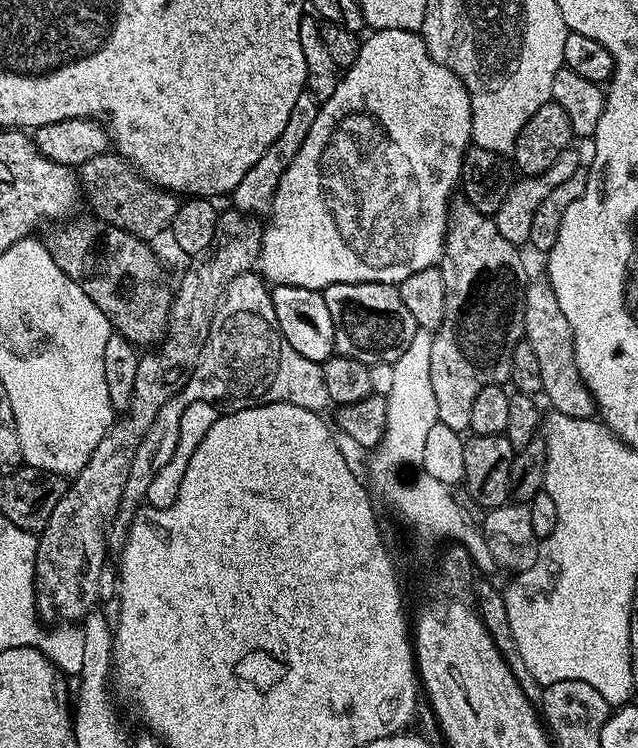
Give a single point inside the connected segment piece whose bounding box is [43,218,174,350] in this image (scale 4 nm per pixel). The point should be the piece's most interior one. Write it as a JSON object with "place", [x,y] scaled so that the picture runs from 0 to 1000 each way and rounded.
{"place":[190,368]}

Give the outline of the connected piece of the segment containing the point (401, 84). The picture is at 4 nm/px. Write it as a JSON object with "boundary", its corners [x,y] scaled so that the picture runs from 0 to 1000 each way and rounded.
{"boundary":[[[591,37],[578,41],[575,47],[569,49],[564,66],[561,67],[561,78],[555,78],[555,88],[538,92],[533,108],[530,110],[530,120],[524,120],[524,126],[517,126],[517,131],[502,139],[498,152],[492,158],[492,168],[486,168],[486,179],[480,179],[480,184],[473,190],[473,201],[467,201],[467,206],[461,206],[461,217],[455,217],[455,222],[448,222],[448,233],[442,233],[442,243],[436,243],[436,254],[429,259],[426,281],[418,285],[417,298],[411,305],[408,346],[404,349],[406,368],[412,369],[415,376],[426,382],[447,380],[448,382],[473,382],[475,385],[492,385],[497,388],[516,385],[519,380],[553,380],[555,377],[592,377],[594,380],[618,380],[624,382],[636,372],[655,366],[655,361],[668,361],[669,358],[688,354],[696,341],[696,320],[702,311],[705,274],[712,267],[708,255],[712,255],[713,251],[716,255],[718,247],[723,245],[727,233],[727,207],[732,206],[738,193],[740,148],[737,147],[737,126],[730,120],[730,115],[699,87],[680,83],[680,78],[674,75],[674,67],[668,61],[663,47],[660,47],[658,43],[644,43],[643,40],[605,40],[603,37]]]}

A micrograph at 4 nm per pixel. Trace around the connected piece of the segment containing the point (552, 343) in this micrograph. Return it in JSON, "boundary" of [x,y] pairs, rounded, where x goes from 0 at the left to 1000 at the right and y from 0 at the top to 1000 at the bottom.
{"boundary":[[[835,373],[824,388],[821,455],[837,467],[843,479],[850,499],[850,529],[865,539],[864,549],[893,553],[893,559],[929,560],[936,549],[934,535],[912,511],[912,500],[906,500],[893,430],[887,430],[887,420],[881,420],[875,398],[868,398],[868,388],[859,381],[857,373]]]}

